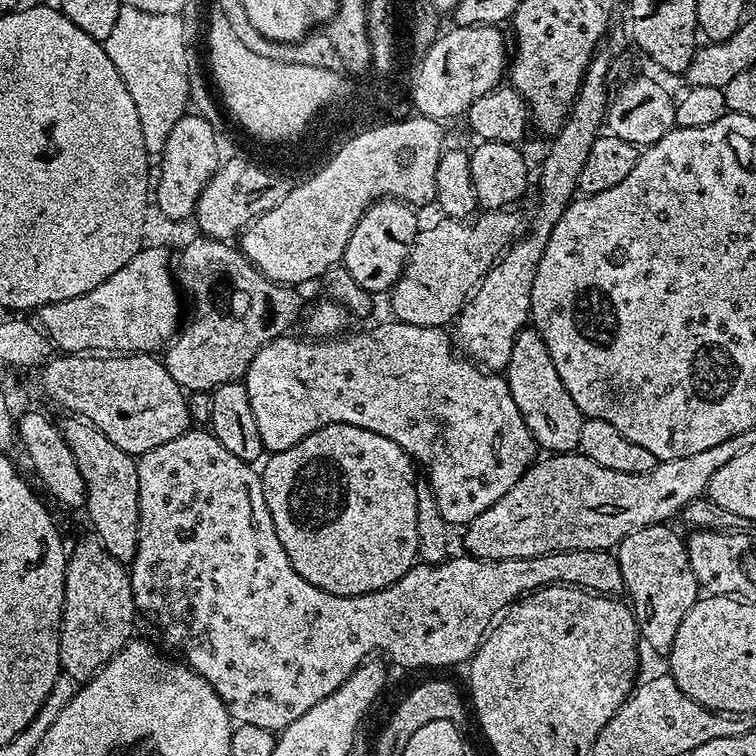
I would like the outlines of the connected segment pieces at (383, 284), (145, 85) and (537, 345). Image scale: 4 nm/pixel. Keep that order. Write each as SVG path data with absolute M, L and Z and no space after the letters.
M382 199L368 207L364 217L354 226L346 242L342 266L362 286L362 290L373 294L387 293L396 285L408 261L416 233L422 221L416 217L417 209L403 200Z
M124 6L118 14L118 22L114 22L114 30L110 30L110 38L102 41L106 54L110 54L110 62L114 62L114 70L122 74L122 82L126 82L130 98L134 98L138 123L142 125L142 142L146 142L146 150L152 158L162 154L166 138L170 138L170 130L174 130L174 122L178 122L189 111L187 62L190 51L188 40L184 37L184 25L186 20L182 15L150 14L146 10Z
M526 326L514 338L506 379L514 406L518 406L537 445L541 449L548 448L544 450L552 454L576 452L580 447L580 435L586 418L578 406L574 406L574 398L570 398L566 386L562 386L562 378L558 378L558 370L554 370L550 350L546 350L546 342L542 342L535 328Z

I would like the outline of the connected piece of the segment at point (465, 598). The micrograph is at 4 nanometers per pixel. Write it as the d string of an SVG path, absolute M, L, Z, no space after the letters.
M189 430L178 438L166 442L166 446L158 446L150 450L145 456L136 461L138 470L138 550L136 557L130 565L132 578L132 597L136 603L137 613L141 617L149 616L160 627L160 632L173 644L180 648L179 655L186 661L188 667L193 668L222 698L229 716L236 724L249 724L250 726L262 726L266 730L279 733L294 718L302 718L310 706L322 702L354 670L365 660L369 659L381 648L390 659L404 668L448 668L451 664L463 665L471 661L472 656L478 650L478 646L484 641L484 637L494 621L507 609L509 604L515 604L521 596L531 594L538 588L546 588L550 584L570 584L573 588L583 588L597 594L620 594L625 591L624 575L615 555L608 550L566 550L565 552L551 552L534 558L506 558L505 560L480 560L476 556L467 554L453 555L441 564L417 563L398 582L394 582L389 588L383 588L377 592L367 592L357 596L339 596L330 594L302 578L294 566L290 566L290 558L286 558L286 550L282 550L282 542L278 542L278 534L274 530L274 518L270 518L270 510L266 506L264 497L264 481L261 473L256 472L247 460L234 458L222 442L218 442L211 431Z

